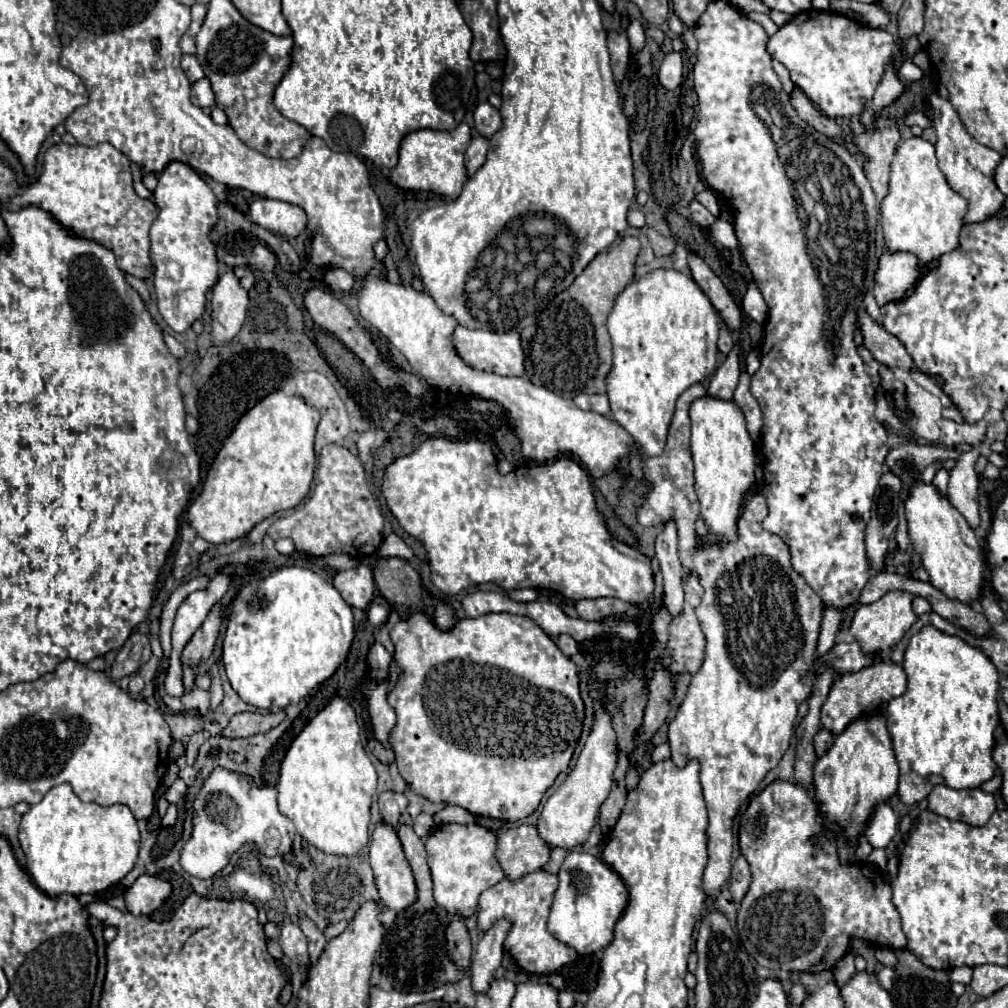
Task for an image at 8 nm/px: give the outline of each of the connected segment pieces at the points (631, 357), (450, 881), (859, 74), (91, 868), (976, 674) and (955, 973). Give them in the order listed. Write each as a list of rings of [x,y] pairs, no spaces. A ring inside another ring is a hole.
[[[656,269],[616,297],[608,331],[612,337],[612,369],[606,377],[610,413],[634,439],[630,475],[642,481],[640,457],[656,457],[664,451],[680,393],[716,371],[718,315],[692,277],[674,269]]]
[[[474,823],[440,825],[430,833],[426,851],[434,881],[434,899],[440,907],[444,907],[448,913],[458,913],[460,917],[470,917],[476,913],[480,893],[504,877],[504,871],[496,861],[496,843],[498,839],[492,831]]]
[[[808,9],[794,15],[770,37],[768,53],[782,61],[790,71],[792,83],[798,85],[824,115],[834,119],[862,113],[884,75],[884,65],[898,53],[898,43],[880,27],[862,25],[834,11]]]
[[[68,783],[52,787],[40,803],[30,805],[30,809],[22,815],[18,837],[22,851],[26,855],[26,867],[32,881],[40,891],[52,897],[62,893],[70,893],[76,897],[84,893],[100,893],[110,885],[118,883],[134,867],[140,843],[140,831],[136,819],[126,805],[100,807],[98,803],[84,803],[76,797],[76,793]]]
[[[926,625],[912,635],[902,667],[908,677],[908,689],[886,705],[886,725],[900,767],[900,799],[906,805],[914,805],[926,799],[932,787],[940,783],[954,789],[974,789],[992,779],[998,769],[992,759],[994,731],[998,727],[998,671],[994,663],[964,639]]]
[[[964,965],[964,967],[956,967],[950,971],[950,981],[958,981],[958,983],[964,983],[968,985],[972,979],[972,967]]]

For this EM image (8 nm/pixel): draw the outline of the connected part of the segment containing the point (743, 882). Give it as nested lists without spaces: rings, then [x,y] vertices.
[[[740,855],[732,867],[732,879],[730,879],[730,891],[732,891],[732,897],[736,903],[742,901],[742,897],[746,895],[750,881],[752,881],[752,875],[748,869],[748,861]]]

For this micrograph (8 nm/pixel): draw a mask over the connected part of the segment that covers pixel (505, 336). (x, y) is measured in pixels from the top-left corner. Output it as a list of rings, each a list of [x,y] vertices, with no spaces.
[[[458,325],[454,331],[454,347],[458,355],[474,369],[482,369],[482,371],[498,373],[498,375],[524,377],[524,349],[520,345],[518,331],[494,333],[494,331],[482,331],[482,329],[466,329]]]

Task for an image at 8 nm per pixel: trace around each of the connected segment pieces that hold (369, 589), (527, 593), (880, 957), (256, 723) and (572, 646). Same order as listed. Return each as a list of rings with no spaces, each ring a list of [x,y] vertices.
[[[368,565],[338,571],[334,577],[334,587],[340,591],[344,601],[356,609],[366,609],[374,597],[374,579]]]
[[[533,588],[516,589],[509,593],[510,597],[520,602],[532,602],[538,598],[538,591]]]
[[[879,947],[875,951],[876,959],[886,967],[895,967],[897,958],[895,951],[888,947]]]
[[[284,711],[278,713],[238,713],[230,719],[228,727],[222,731],[224,737],[252,737],[256,733],[266,733],[286,719]]]
[[[560,635],[560,637],[558,637],[558,647],[560,647],[560,651],[562,651],[564,655],[568,655],[568,657],[572,657],[574,653],[578,653],[578,643],[576,643],[572,637],[568,637],[568,635]]]

